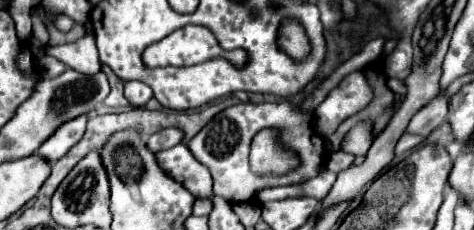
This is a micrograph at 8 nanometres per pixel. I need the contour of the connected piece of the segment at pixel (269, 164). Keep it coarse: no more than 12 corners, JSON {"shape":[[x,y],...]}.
{"shape":[[276,128],[254,136],[250,168],[256,176],[284,176],[298,154]]}

